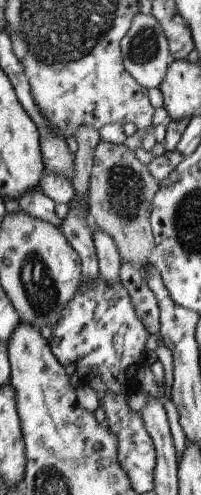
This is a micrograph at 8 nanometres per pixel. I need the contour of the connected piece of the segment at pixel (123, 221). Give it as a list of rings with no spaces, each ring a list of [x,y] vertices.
[[[100,141],[94,155],[87,209],[94,225],[110,235],[119,252],[121,262],[134,264],[143,273],[150,264],[154,235],[151,229],[152,201],[159,185],[147,165],[140,163],[136,153],[124,144],[106,144]]]

